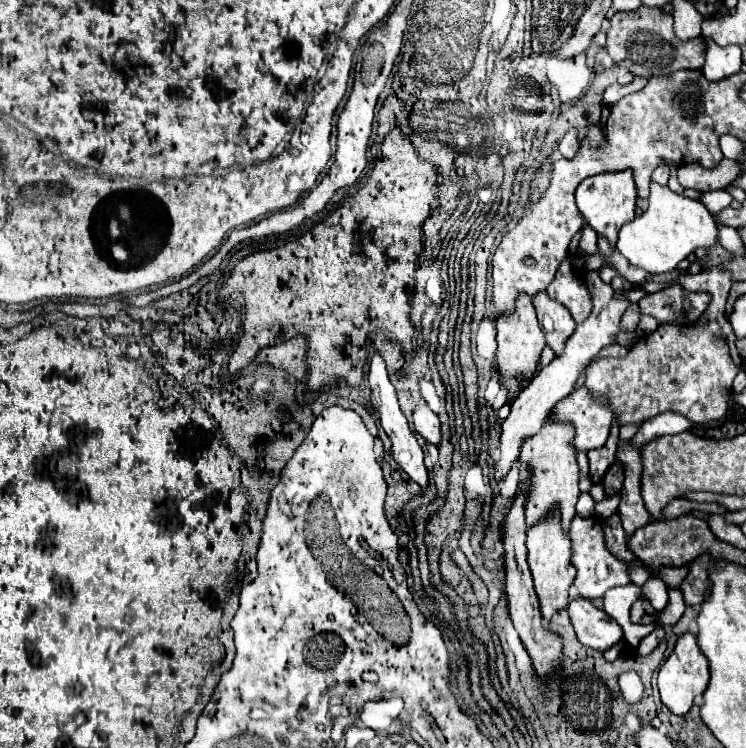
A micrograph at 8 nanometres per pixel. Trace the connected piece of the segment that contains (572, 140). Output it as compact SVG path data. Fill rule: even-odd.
M570 130L562 140L560 140L560 144L558 144L558 150L560 150L560 154L564 156L564 158L568 158L568 156L574 156L576 154L576 148L580 146L580 140L578 140L578 136L576 136L576 130Z

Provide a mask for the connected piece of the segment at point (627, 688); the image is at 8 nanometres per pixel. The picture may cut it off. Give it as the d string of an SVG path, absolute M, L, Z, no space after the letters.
M636 672L622 674L620 676L620 690L622 690L626 702L638 702L642 698L642 692L644 692L640 676Z

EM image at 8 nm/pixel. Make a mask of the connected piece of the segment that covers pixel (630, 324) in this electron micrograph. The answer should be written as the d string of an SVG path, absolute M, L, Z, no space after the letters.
M630 304L628 312L624 312L624 316L622 316L622 320L620 320L620 328L622 328L624 332L634 330L636 324L638 324L638 318L640 318L640 308L638 308L638 304Z

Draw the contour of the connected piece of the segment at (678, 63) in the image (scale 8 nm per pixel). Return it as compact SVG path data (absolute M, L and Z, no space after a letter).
M640 6L632 12L616 12L610 18L608 54L618 58L618 62L630 68L636 76L668 76L678 70L700 70L704 66L706 44L702 38L694 38L688 42L680 42L672 30L672 16L664 16L658 8Z

